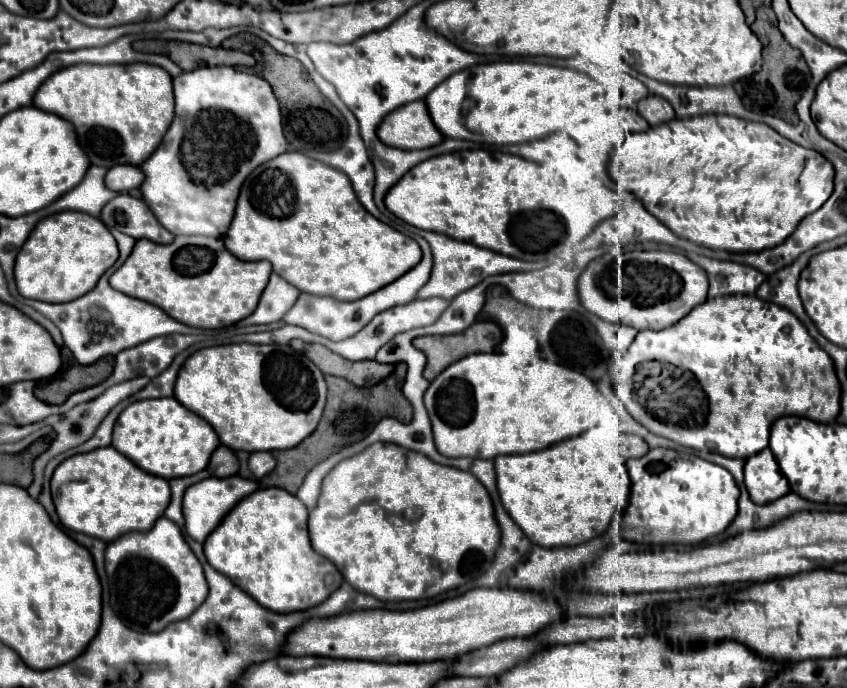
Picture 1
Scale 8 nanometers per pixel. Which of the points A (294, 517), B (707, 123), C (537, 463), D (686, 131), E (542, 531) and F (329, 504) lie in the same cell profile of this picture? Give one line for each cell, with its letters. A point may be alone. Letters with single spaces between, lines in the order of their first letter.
A
B D
C E
F

